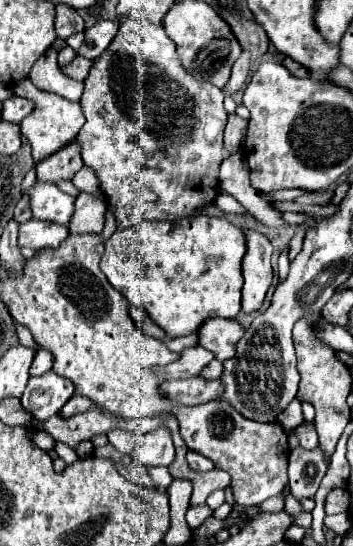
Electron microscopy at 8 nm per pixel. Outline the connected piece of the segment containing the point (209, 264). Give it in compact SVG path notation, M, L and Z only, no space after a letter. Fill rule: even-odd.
M199 215L177 223L143 220L131 229L113 233L105 243L101 271L129 303L143 307L167 337L189 335L211 317L233 319L239 311L253 313L263 305L273 281L273 247L265 235L255 231L245 233L225 217Z

